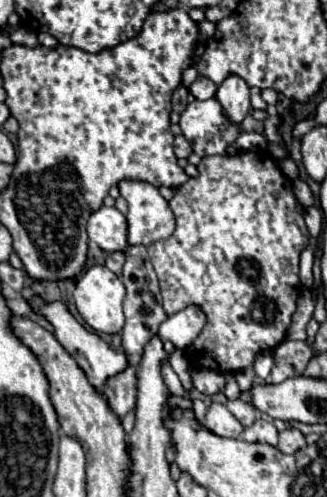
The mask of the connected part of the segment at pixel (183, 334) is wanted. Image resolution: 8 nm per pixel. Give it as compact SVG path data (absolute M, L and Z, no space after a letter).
M187 306L161 324L159 338L171 342L175 348L187 348L199 336L205 322L205 312L199 306Z

